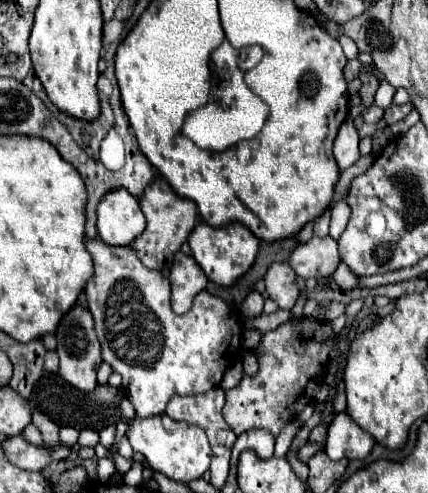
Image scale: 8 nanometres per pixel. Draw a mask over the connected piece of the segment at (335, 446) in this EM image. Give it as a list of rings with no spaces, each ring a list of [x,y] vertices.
[[[340,412],[328,428],[328,440],[324,450],[332,460],[362,460],[372,452],[374,444],[374,438],[366,430],[358,428],[348,412]]]

